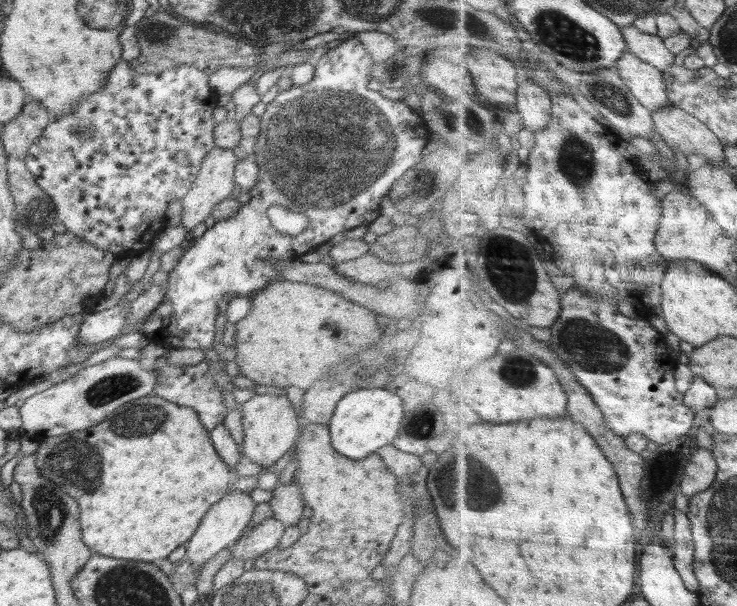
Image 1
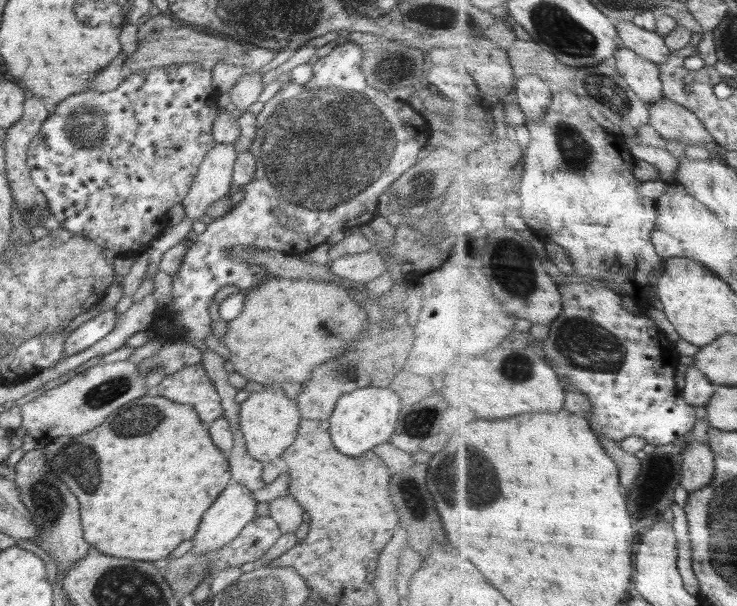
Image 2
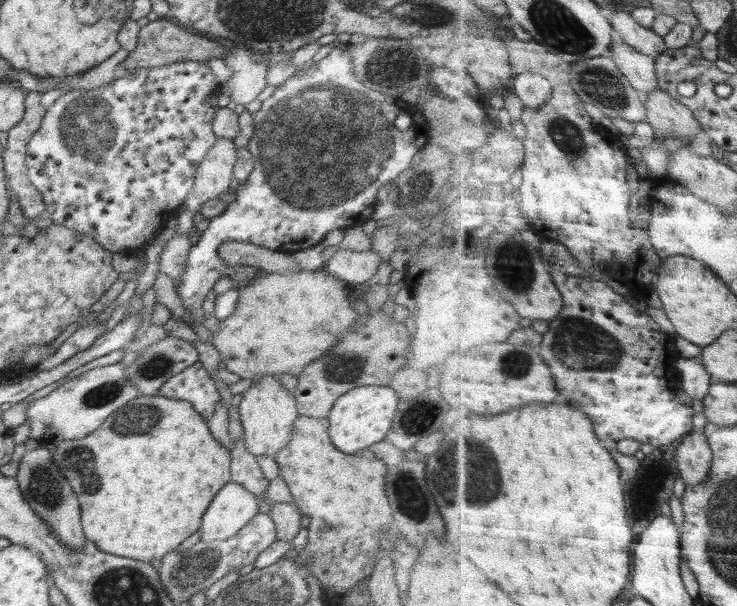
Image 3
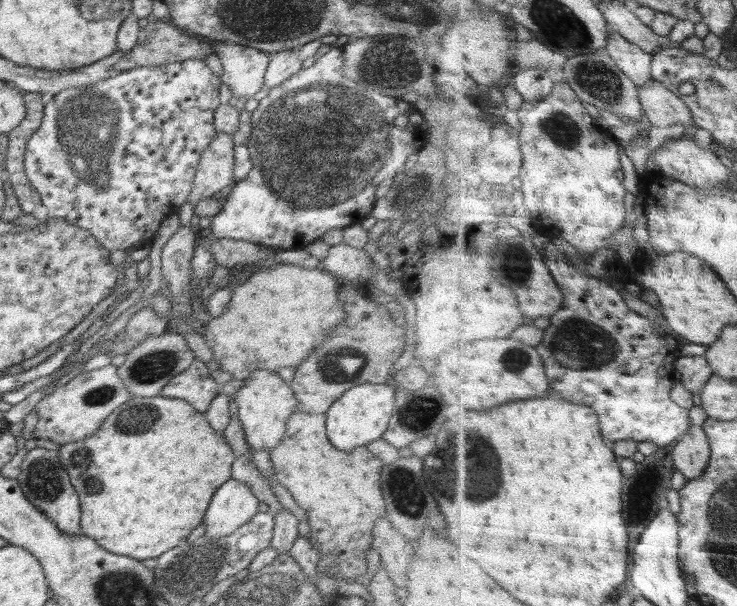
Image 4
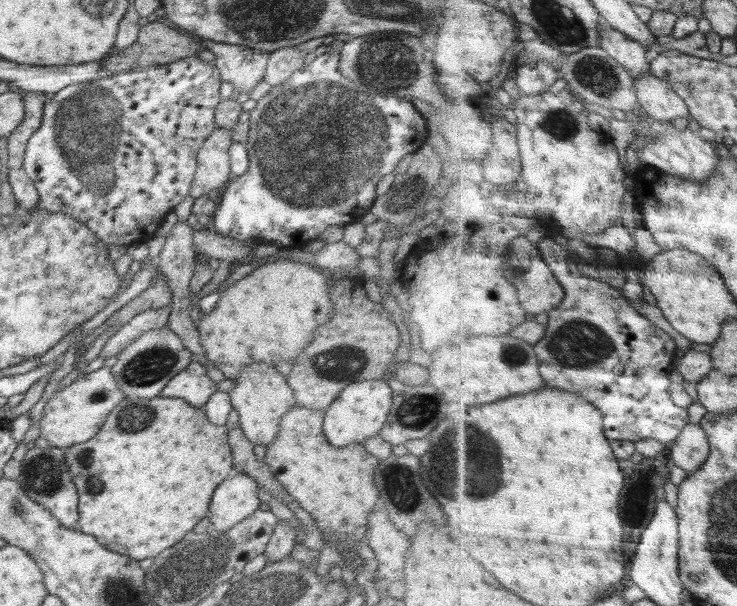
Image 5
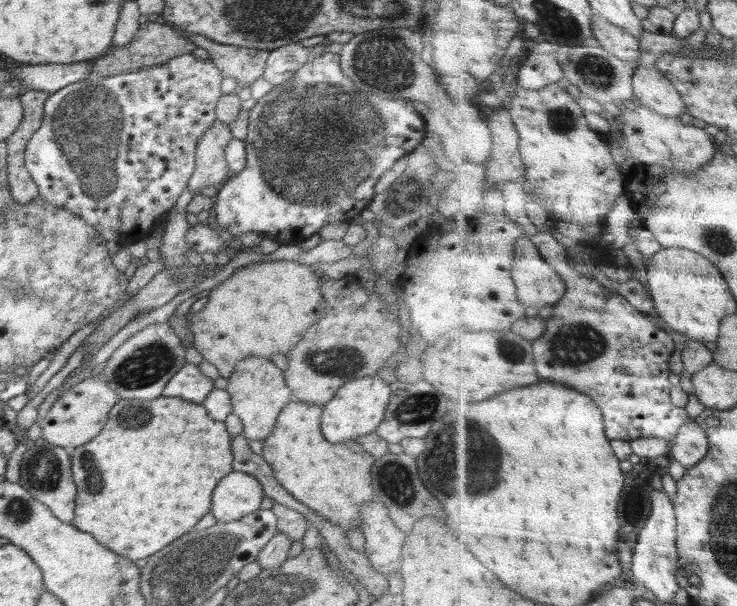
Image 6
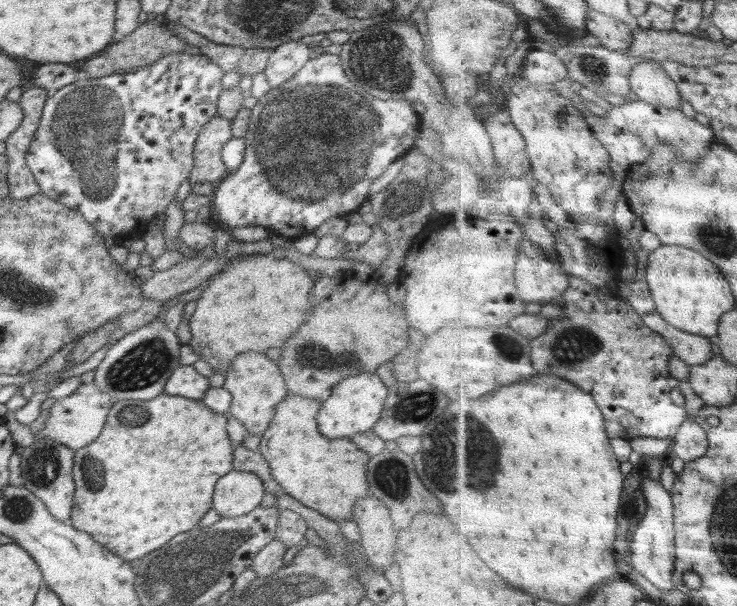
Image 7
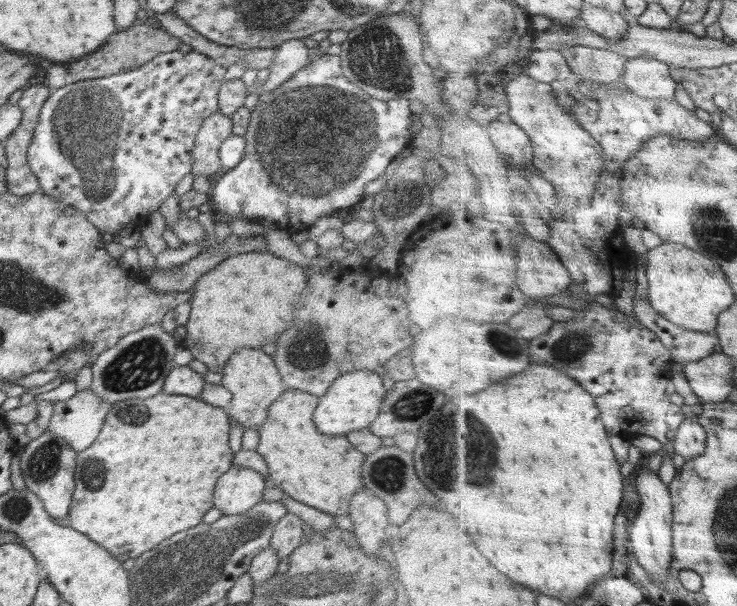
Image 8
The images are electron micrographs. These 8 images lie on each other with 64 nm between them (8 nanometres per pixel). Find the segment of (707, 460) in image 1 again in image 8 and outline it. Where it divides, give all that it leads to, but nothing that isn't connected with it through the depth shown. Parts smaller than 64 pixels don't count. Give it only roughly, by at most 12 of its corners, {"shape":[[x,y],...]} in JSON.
{"shape":[[688,417],[670,450],[686,460],[705,454],[706,427]]}

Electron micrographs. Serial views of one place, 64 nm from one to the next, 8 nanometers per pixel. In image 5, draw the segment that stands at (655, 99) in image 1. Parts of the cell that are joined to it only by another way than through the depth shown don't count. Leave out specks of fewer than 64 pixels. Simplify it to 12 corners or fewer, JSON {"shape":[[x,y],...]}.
{"shape":[[601,22],[601,44],[634,76],[650,73],[648,48]]}

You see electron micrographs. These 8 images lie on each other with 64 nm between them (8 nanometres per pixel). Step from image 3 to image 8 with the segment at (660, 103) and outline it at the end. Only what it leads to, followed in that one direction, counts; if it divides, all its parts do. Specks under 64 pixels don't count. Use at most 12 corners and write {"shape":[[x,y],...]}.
{"shape":[[627,62],[624,84],[641,97],[672,100],[679,82],[667,62]]}

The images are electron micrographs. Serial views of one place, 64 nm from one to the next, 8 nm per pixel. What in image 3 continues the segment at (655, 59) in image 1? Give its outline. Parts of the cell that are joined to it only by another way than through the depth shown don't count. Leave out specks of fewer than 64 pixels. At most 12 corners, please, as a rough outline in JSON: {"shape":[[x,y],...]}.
{"shape":[[629,12],[609,15],[614,40],[658,58],[666,39]]}

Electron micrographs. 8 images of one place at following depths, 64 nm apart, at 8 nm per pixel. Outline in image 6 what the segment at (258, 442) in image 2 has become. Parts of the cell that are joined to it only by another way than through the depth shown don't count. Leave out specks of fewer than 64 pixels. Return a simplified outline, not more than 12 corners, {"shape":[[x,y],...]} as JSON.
{"shape":[[271,359],[239,360],[225,389],[242,434],[263,441],[294,400]]}

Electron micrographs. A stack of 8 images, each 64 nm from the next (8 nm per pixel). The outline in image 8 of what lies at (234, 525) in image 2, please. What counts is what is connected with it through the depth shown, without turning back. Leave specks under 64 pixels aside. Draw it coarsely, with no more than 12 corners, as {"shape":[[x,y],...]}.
{"shape":[[232,465],[216,482],[213,506],[245,513],[269,483],[251,468]]}

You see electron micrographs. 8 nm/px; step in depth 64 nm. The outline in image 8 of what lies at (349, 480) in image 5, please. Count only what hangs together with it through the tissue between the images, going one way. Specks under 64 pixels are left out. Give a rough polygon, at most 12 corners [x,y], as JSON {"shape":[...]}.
{"shape":[[287,388],[257,430],[271,484],[334,517],[366,454]]}

